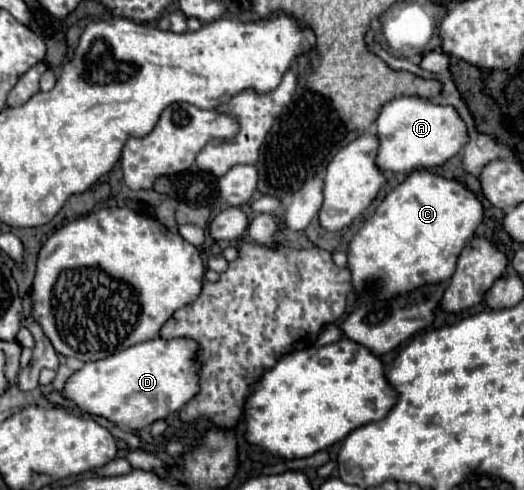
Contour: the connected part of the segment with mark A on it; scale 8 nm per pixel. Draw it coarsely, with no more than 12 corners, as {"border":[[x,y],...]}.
{"border":[[421,96],[377,118],[383,172],[441,166],[467,144],[453,106]]}

